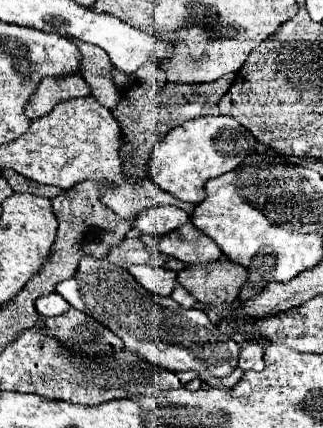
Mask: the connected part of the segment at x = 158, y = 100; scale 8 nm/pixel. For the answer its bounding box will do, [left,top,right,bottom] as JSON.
[112,73,236,177]

